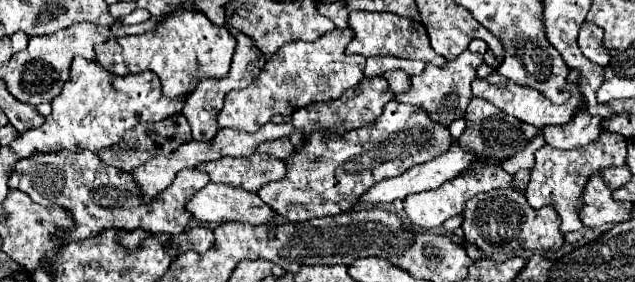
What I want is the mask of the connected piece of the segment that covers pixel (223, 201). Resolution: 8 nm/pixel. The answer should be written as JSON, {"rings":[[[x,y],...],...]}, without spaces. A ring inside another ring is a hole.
{"rings":[[[209,183],[205,185],[201,191],[195,193],[195,197],[191,197],[191,201],[187,203],[187,211],[191,211],[193,219],[201,221],[201,223],[209,223],[209,225],[219,225],[225,221],[239,221],[239,223],[249,223],[253,227],[257,225],[267,225],[269,227],[269,237],[273,239],[275,235],[275,217],[277,213],[259,199],[257,193],[249,193],[249,191],[241,191],[235,189],[231,185],[223,185],[223,183]]]}

